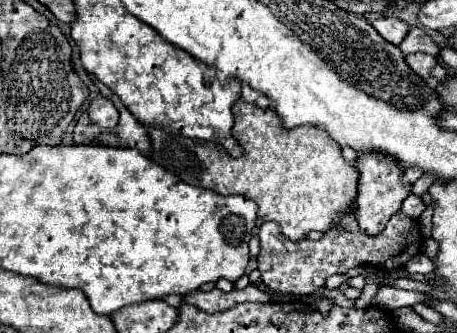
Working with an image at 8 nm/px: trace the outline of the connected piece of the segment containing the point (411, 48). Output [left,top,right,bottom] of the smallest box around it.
[398,29,438,55]

